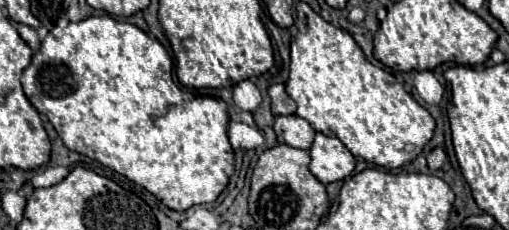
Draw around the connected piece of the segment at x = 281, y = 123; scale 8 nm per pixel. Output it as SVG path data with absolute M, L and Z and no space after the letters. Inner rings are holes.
M297 115L275 117L275 133L281 143L297 147L297 149L309 149L311 139L315 137L313 127Z

